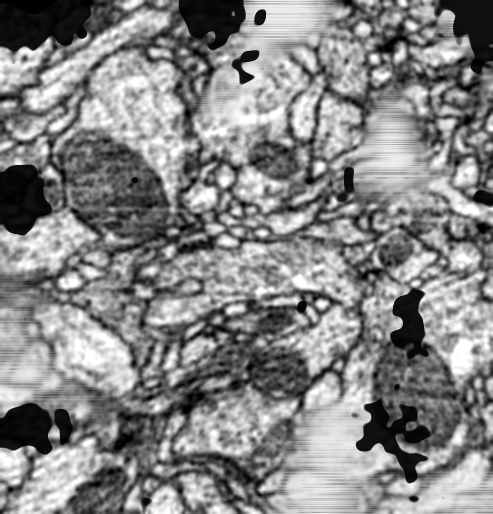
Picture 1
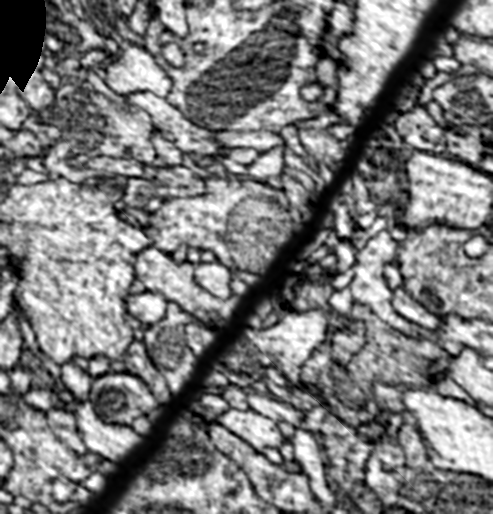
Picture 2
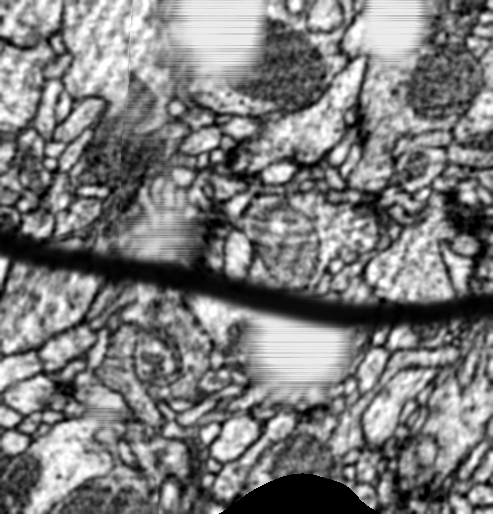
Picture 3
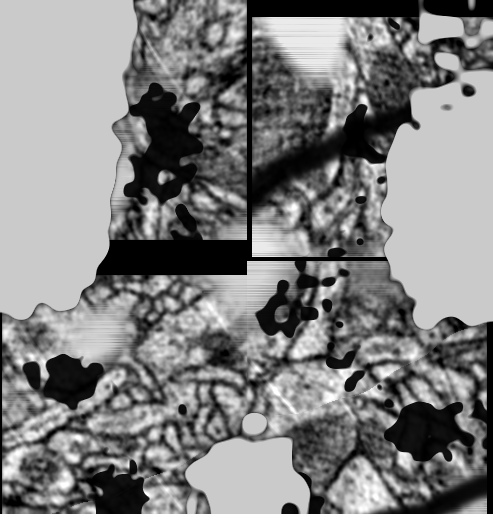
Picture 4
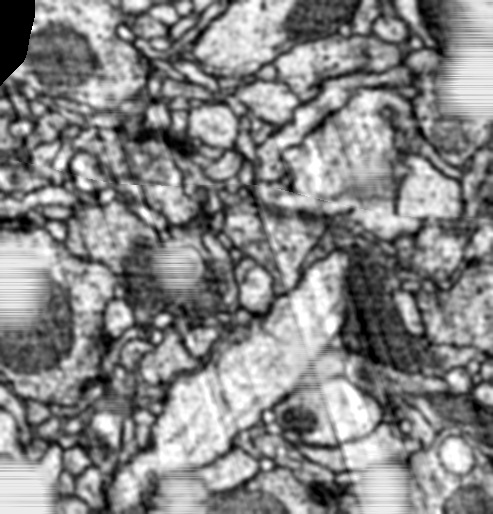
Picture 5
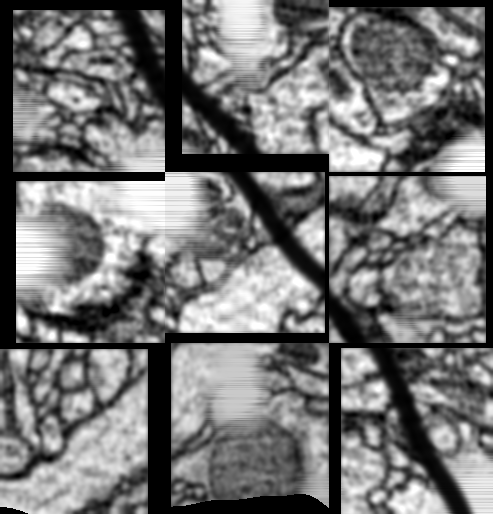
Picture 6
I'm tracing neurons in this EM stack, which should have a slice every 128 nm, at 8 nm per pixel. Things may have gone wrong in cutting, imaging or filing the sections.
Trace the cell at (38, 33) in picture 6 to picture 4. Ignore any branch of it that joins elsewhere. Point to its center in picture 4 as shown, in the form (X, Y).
(18, 406)

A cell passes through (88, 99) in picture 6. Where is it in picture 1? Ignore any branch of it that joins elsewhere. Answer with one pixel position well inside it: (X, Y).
(243, 115)

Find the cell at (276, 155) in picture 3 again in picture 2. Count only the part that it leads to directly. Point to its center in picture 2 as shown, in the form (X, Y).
(191, 139)

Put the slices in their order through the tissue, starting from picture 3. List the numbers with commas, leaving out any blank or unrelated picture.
3, 2, 1, 4, 5, 6

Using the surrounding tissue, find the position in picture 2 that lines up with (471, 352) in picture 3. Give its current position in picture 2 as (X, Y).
(64, 440)

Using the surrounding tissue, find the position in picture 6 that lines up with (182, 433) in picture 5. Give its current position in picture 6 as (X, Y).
(209, 356)

